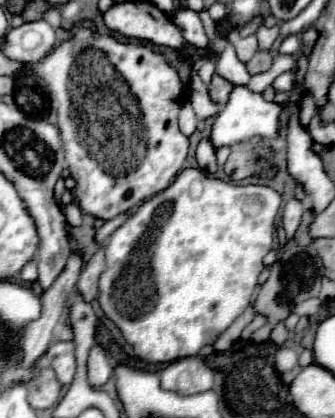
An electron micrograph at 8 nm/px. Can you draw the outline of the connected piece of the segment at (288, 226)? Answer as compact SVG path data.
M288 200L286 206L284 206L284 232L286 232L286 238L292 240L294 238L294 232L300 224L300 218L302 218L302 212L304 212L304 204L298 202L298 200Z

